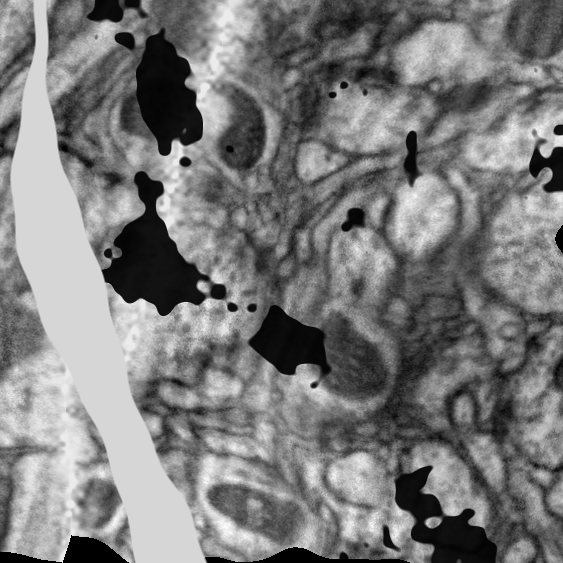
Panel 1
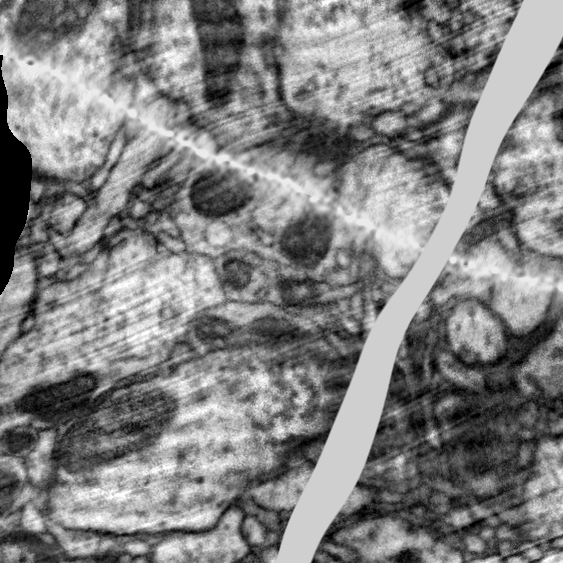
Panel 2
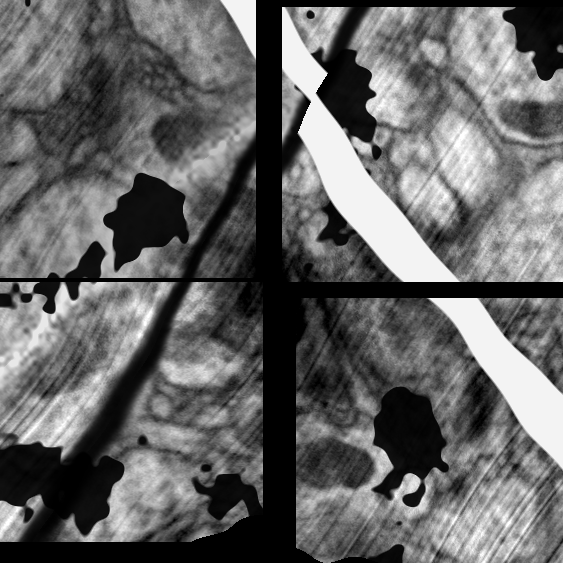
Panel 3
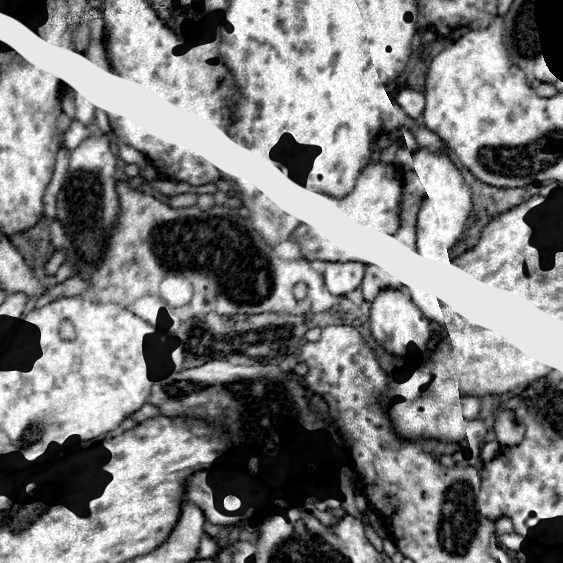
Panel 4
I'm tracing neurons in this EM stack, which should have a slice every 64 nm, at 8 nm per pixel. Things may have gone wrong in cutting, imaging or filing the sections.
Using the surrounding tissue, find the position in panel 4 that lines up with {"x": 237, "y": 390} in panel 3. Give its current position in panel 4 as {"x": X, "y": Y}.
{"x": 268, "y": 523}

